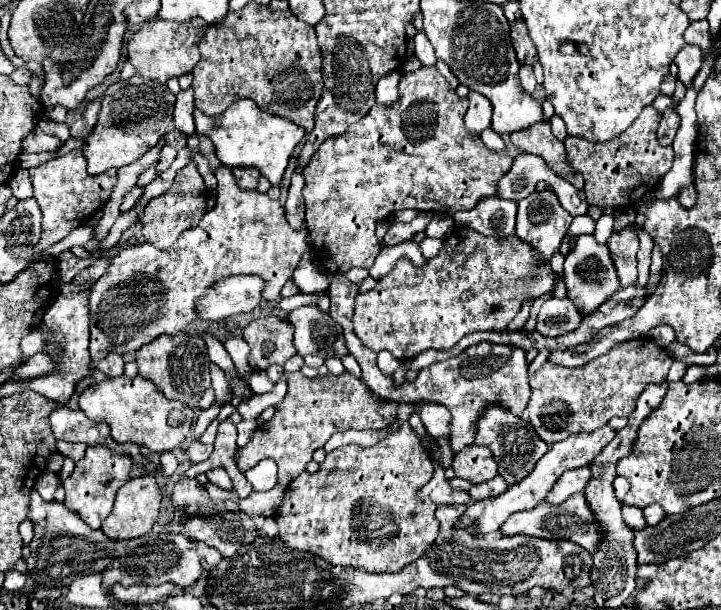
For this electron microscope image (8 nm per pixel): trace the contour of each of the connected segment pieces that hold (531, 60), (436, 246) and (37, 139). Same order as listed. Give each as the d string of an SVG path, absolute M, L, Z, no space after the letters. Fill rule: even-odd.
M519 20L511 26L511 40L517 50L517 60L521 64L535 64L537 62L537 50L527 34L527 26L523 20Z
M425 238L421 244L421 252L427 260L435 258L435 254L439 254L439 250L443 248L443 240L433 240L433 238Z
M33 130L23 140L23 150L25 152L51 152L57 146L59 146L59 140L55 136L49 136L49 134L41 132L41 130Z

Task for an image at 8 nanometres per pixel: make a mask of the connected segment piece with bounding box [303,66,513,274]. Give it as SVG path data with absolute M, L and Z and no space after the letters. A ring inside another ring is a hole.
M423 66L415 72L403 74L399 94L401 98L395 104L375 104L371 112L359 122L351 124L343 136L327 138L311 158L309 166L303 170L307 230L313 238L313 250L321 258L323 266L333 274L373 266L381 250L375 236L375 226L393 212L403 208L437 214L471 210L479 200L497 196L499 178L511 170L513 158L507 152L493 152L481 142L481 138L467 134L463 116L469 100L459 98L435 66Z

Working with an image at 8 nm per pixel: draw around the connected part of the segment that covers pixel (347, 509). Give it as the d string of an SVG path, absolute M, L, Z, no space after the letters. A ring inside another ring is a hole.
M403 422L393 434L389 434L375 446L341 446L327 454L319 472L299 474L285 490L285 498L275 514L281 540L289 548L311 552L327 560L329 564L363 568L367 572L399 572L415 558L419 558L423 550L427 550L437 538L437 504L421 492L421 488L431 480L431 476L433 464L421 448L419 438L409 426L409 422Z

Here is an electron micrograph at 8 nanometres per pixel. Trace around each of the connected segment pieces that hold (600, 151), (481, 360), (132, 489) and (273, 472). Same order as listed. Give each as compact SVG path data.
M647 106L641 116L619 136L615 136L609 142L587 142L583 138L575 138L575 136L567 136L565 138L565 148L567 148L567 160L569 164L585 178L585 198L589 206L601 206L601 208L627 208L633 206L633 202L639 202L645 193L654 190L659 181L673 166L675 160L675 152L671 146L661 146L657 142L657 126L659 126L661 114L653 108Z
M335 276L329 290L331 308L329 314L335 322L343 326L343 336L347 350L357 358L361 366L361 378L363 382L381 398L395 400L395 402L435 402L443 404L451 412L451 446L455 452L463 450L465 446L471 446L477 436L477 420L485 412L485 408L499 404L505 410L513 412L515 416L521 416L529 402L529 382L527 382L527 358L525 350L509 344L489 344L479 342L467 350L463 350L457 358L449 358L443 362L435 362L419 372L419 376L413 382L403 382L396 386L392 376L383 374L377 368L377 352L363 346L359 338L353 332L351 326L351 314L353 314L353 302L357 296L357 286L349 282L345 276Z
M151 474L139 476L129 480L125 486L119 488L115 498L115 508L109 514L109 518L103 522L103 532L111 540L129 540L147 534L159 516L159 502L161 502L161 490L157 488L157 482Z
M261 460L255 468L245 472L245 478L253 484L255 492L267 492L277 484L277 466L273 460Z

